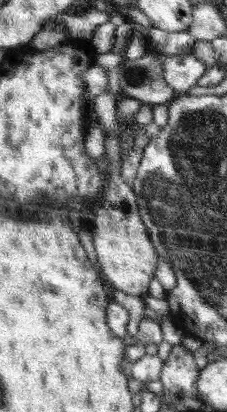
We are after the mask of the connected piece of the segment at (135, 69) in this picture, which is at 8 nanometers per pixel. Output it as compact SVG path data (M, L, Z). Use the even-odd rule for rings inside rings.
M151 51L135 60L122 60L119 74L119 83L123 93L130 98L143 103L166 104L172 102L178 95L163 78L161 59Z

